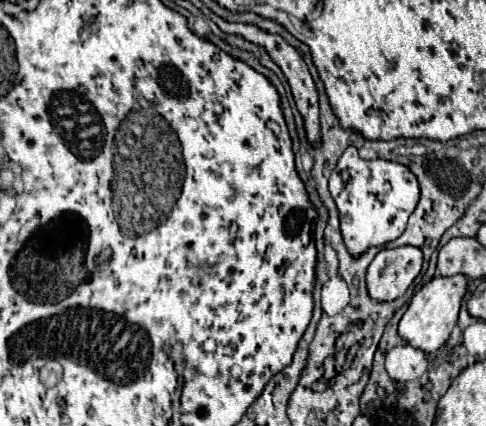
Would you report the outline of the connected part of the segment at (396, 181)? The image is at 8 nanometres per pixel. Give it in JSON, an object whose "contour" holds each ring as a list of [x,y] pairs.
{"contour":[[[353,146],[343,152],[333,168],[329,191],[339,211],[343,242],[351,256],[361,256],[371,246],[383,246],[391,240],[397,240],[407,226],[407,218],[419,202],[419,184],[409,168],[381,158],[363,160]]]}

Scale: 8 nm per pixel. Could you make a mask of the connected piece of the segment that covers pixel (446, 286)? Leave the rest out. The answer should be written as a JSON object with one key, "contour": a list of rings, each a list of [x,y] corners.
{"contour":[[[455,274],[449,278],[437,276],[433,280],[429,280],[411,300],[407,312],[401,316],[399,320],[399,336],[411,344],[413,348],[419,348],[423,352],[435,352],[439,350],[451,336],[451,330],[457,324],[457,316],[459,316],[459,308],[463,302],[467,290],[467,282],[463,274]]]}

